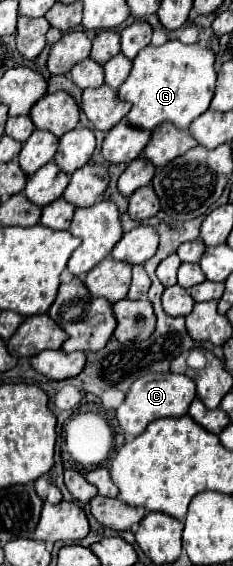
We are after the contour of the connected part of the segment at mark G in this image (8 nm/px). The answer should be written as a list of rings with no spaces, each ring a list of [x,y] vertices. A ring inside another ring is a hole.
[[[167,41],[161,47],[147,45],[135,59],[133,59],[133,69],[127,81],[119,87],[119,97],[121,99],[131,99],[131,111],[127,115],[129,125],[139,127],[139,129],[155,129],[163,121],[171,121],[179,129],[187,129],[193,119],[197,119],[201,113],[209,109],[209,103],[213,99],[215,91],[215,53],[209,47],[201,47],[199,43],[185,45],[181,41]]]

